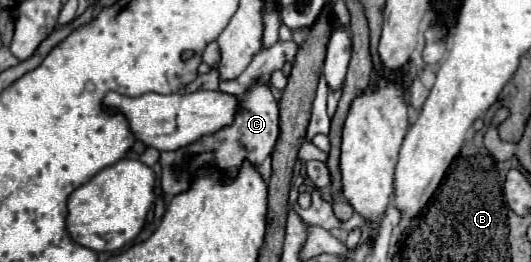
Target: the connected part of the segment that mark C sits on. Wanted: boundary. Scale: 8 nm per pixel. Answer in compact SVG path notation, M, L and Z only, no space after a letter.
M256 84L252 86L240 102L240 108L236 112L236 120L232 126L222 128L220 132L212 136L204 136L198 142L180 148L176 152L162 152L160 154L160 164L162 164L162 188L166 188L166 194L174 196L184 190L188 190L190 180L200 166L216 166L230 176L236 174L240 164L244 160L250 160L252 164L262 164L274 150L274 144L280 136L280 126L278 126L278 100L272 96L270 88L266 84Z

